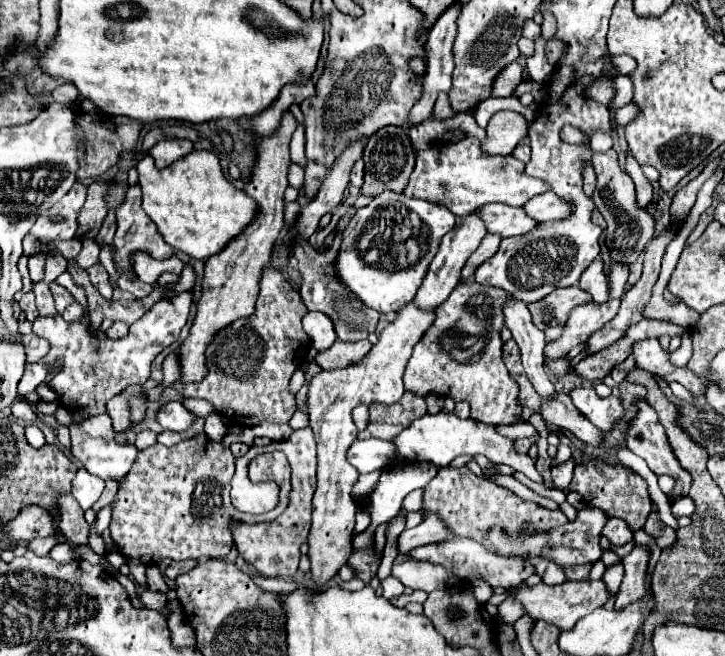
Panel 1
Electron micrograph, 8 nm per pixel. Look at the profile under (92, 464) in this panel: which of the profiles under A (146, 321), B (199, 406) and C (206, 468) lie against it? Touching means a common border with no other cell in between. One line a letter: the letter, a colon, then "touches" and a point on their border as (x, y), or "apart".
A: touches (94, 415)
B: apart
C: touches (132, 463)

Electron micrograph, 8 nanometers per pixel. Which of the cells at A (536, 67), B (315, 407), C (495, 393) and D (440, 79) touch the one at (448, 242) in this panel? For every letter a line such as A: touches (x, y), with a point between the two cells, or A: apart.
A: apart
B: touches (421, 309)
C: touches (447, 297)
D: apart

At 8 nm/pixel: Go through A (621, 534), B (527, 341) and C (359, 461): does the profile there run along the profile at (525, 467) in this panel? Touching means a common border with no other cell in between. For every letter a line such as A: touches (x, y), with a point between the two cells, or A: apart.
A: apart
B: apart
C: touches (394, 451)

